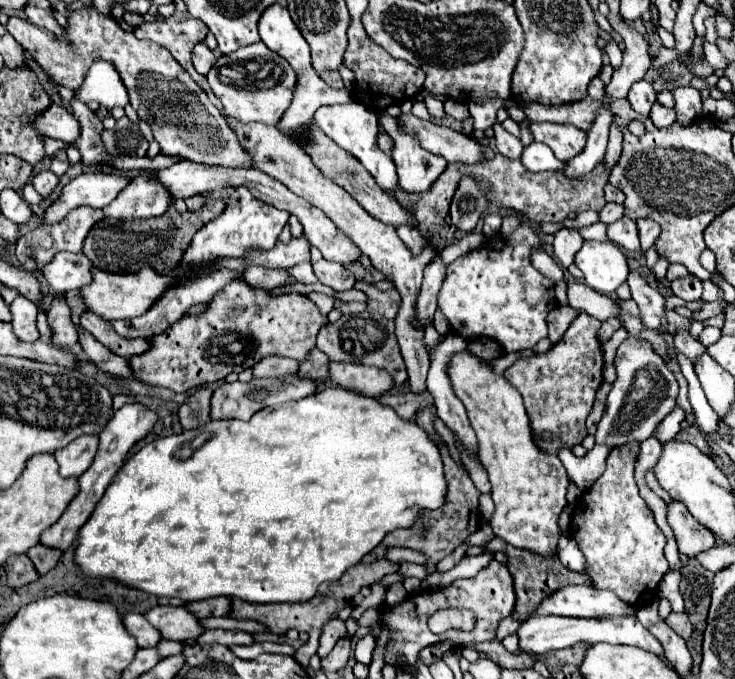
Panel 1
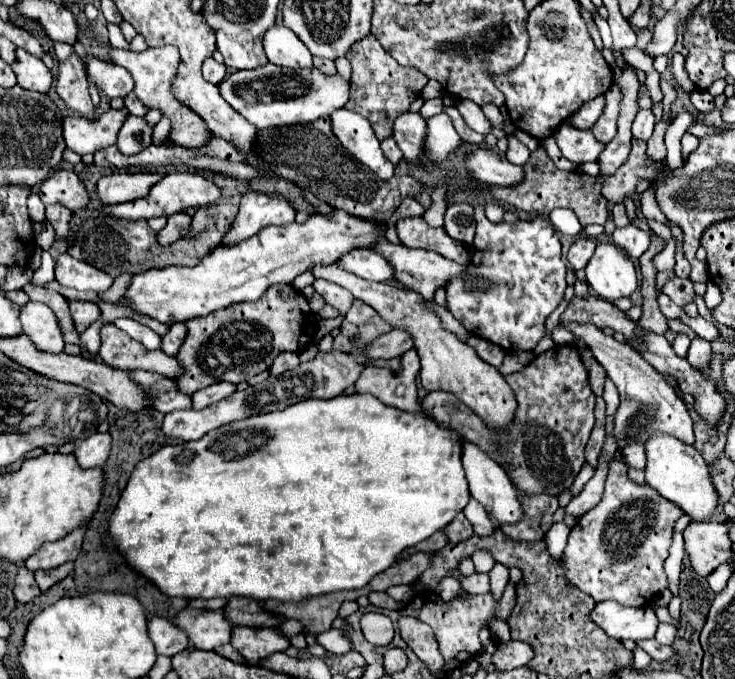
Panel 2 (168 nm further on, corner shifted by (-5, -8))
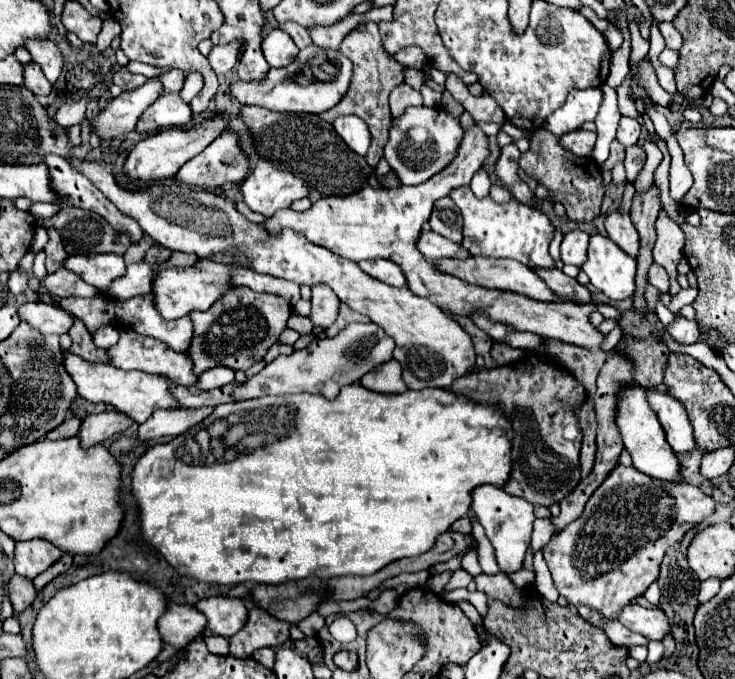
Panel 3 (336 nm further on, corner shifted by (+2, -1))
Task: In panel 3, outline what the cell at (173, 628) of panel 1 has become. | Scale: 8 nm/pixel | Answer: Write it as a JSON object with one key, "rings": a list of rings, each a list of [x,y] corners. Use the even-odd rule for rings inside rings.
{"rings":[[[210,597],[196,603],[208,617],[208,629],[222,637],[232,637],[248,619],[248,607],[238,597]]]}

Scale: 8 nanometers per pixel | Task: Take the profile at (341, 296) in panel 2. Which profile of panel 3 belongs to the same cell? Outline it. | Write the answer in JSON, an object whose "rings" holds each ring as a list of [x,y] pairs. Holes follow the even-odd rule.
{"rings":[[[314,285],[312,311],[308,315],[314,327],[322,327],[322,329],[330,327],[338,317],[338,305],[340,305],[340,299],[336,297],[336,293],[332,293],[332,289],[328,289],[328,285]]]}

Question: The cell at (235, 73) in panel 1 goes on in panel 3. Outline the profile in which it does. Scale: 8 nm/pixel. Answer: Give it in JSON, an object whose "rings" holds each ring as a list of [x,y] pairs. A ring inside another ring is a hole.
{"rings":[[[312,43],[310,47],[302,49],[296,61],[286,69],[270,69],[268,77],[260,83],[238,81],[230,87],[230,95],[242,105],[258,105],[270,111],[284,111],[284,113],[320,115],[322,111],[332,109],[344,97],[350,85],[350,77],[352,77],[352,61],[348,57],[344,57],[338,49],[332,49],[332,57],[330,57],[326,49]],[[324,67],[328,67],[328,71]]]}

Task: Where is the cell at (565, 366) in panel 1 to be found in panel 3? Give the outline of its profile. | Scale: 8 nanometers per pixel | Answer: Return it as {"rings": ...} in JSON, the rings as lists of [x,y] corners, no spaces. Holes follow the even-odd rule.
{"rings":[[[526,353],[516,363],[502,365],[496,369],[480,369],[456,379],[450,387],[454,393],[464,393],[476,403],[500,403],[504,413],[514,427],[514,447],[512,447],[512,477],[504,485],[510,495],[522,497],[532,505],[550,507],[560,503],[576,485],[580,483],[580,439],[564,439],[564,429],[576,425],[578,419],[574,409],[584,403],[586,391],[564,369],[556,369],[552,363],[544,361],[538,353]]]}

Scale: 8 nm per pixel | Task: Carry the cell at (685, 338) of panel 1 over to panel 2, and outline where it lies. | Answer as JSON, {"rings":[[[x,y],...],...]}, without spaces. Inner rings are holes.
{"rings":[[[667,244],[667,248],[663,248],[663,252],[661,252],[659,256],[655,256],[653,264],[655,264],[655,268],[657,268],[659,272],[671,270],[671,268],[675,266],[675,244],[671,244],[671,246]]]}

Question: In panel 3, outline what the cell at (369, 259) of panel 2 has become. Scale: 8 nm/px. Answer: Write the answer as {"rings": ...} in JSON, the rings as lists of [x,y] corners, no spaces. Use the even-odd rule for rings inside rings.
{"rings":[[[368,259],[368,261],[360,261],[360,267],[372,275],[374,279],[380,279],[392,287],[404,287],[406,281],[404,281],[404,273],[402,269],[388,261],[388,259]]]}

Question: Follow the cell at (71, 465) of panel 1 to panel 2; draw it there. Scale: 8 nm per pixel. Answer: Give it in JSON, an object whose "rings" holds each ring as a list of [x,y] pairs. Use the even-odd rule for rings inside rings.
{"rings":[[[95,434],[79,442],[73,454],[77,458],[77,464],[83,470],[89,470],[89,468],[103,468],[109,458],[109,452],[111,452],[111,436]]]}

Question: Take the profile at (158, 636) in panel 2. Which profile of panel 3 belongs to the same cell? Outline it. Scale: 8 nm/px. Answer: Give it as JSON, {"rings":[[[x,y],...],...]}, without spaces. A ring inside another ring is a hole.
{"rings":[[[170,605],[158,621],[164,643],[182,649],[206,629],[206,617],[192,605]]]}

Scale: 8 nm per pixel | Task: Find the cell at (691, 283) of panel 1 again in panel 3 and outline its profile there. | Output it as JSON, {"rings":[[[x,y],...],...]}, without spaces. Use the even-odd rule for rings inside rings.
{"rings":[[[652,263],[648,269],[648,281],[660,291],[660,293],[668,293],[668,275],[664,271],[664,267],[660,267],[658,263]]]}

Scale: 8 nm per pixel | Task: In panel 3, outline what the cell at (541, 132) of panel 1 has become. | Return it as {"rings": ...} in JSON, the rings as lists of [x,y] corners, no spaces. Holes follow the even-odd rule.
{"rings":[[[578,129],[578,131],[562,135],[562,145],[580,157],[590,157],[594,143],[596,143],[596,133],[592,131]]]}

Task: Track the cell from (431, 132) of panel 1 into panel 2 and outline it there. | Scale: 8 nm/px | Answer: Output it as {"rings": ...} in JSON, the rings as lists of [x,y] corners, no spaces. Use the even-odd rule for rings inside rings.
{"rings":[[[477,148],[465,156],[465,168],[481,182],[491,186],[513,186],[523,180],[523,168],[511,164],[495,150]]]}

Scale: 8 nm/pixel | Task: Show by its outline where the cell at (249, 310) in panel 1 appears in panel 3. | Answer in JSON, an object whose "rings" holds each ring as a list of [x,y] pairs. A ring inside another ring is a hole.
{"rings":[[[234,287],[208,311],[192,311],[190,317],[194,321],[194,339],[188,355],[194,361],[194,373],[200,375],[216,365],[224,365],[234,371],[246,371],[248,367],[258,363],[278,341],[280,333],[286,329],[290,315],[292,309],[288,301],[278,295],[254,293],[248,287]]]}

